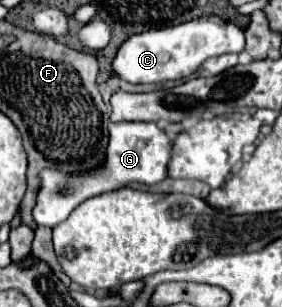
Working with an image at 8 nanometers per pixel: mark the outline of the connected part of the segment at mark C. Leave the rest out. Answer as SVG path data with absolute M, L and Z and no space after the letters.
M201 16L177 26L147 30L129 36L119 46L111 62L111 68L117 78L131 84L179 80L191 76L207 58L227 52L243 52L243 48L245 48L245 30L241 26L227 22L219 16Z

